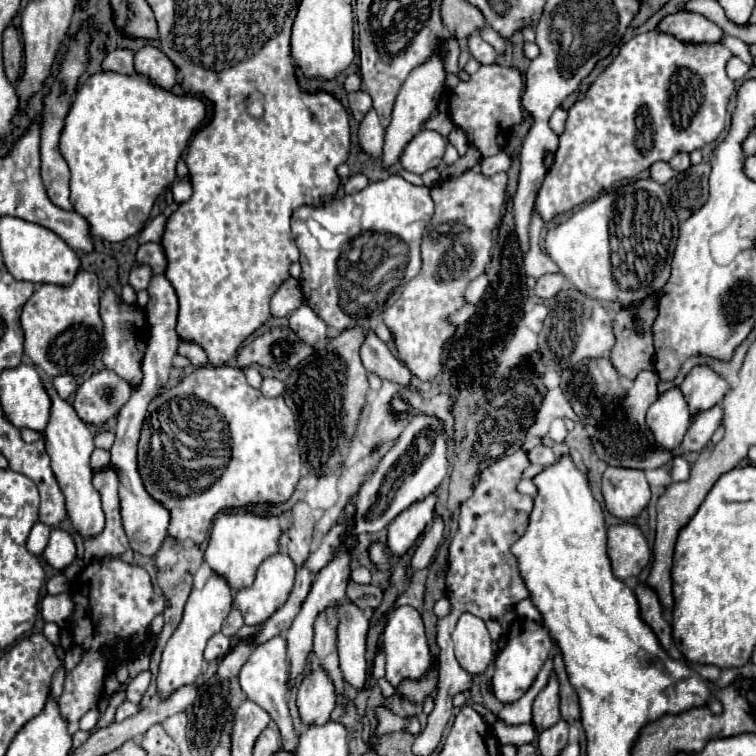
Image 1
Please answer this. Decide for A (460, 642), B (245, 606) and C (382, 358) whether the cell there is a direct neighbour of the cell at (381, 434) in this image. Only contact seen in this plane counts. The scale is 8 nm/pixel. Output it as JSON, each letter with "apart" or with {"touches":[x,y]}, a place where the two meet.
{"A":"apart","B":"apart","C":{"touches":[396,382]}}

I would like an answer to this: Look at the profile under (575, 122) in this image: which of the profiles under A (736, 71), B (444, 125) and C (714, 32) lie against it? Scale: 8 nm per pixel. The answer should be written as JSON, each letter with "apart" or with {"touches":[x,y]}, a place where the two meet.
{"A":{"touches":[727,72]},"B":"apart","C":{"touches":[684,41]}}

